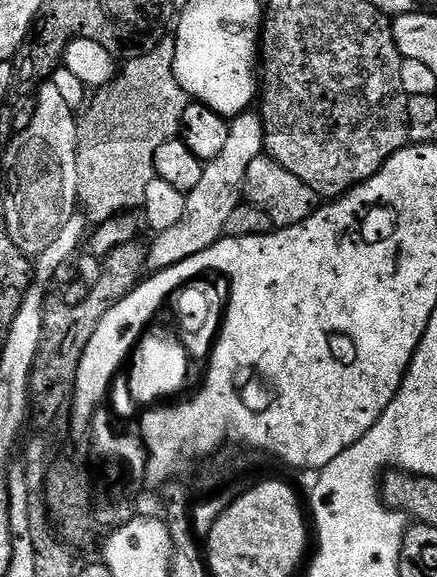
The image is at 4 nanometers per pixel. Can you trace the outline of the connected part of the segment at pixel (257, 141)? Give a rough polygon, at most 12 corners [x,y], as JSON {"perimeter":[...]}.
{"perimeter":[[261,113],[230,122],[184,216],[149,243],[151,271],[223,238],[263,157]]}

